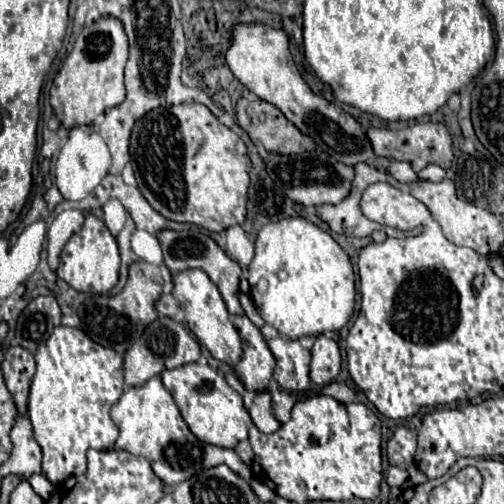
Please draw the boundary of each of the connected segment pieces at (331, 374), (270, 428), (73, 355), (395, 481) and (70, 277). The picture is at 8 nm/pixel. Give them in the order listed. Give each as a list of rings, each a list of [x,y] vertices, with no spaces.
[[[318,335],[314,347],[310,349],[312,363],[310,363],[310,379],[316,385],[328,385],[340,373],[340,349],[334,339]]]
[[[264,391],[264,393],[258,393],[254,397],[254,403],[252,407],[248,409],[250,417],[252,417],[252,423],[262,431],[262,433],[274,433],[280,427],[278,419],[274,417],[272,413],[272,401],[270,401],[270,393]]]
[[[56,327],[54,333],[50,335],[50,339],[38,347],[36,351],[36,373],[32,377],[32,385],[30,385],[30,395],[28,395],[28,417],[32,421],[32,427],[34,427],[34,439],[36,443],[42,447],[42,475],[52,483],[52,485],[58,485],[62,483],[64,479],[68,477],[78,477],[84,473],[86,469],[86,451],[88,449],[112,449],[116,439],[118,439],[118,427],[114,425],[114,421],[110,419],[110,407],[120,399],[120,395],[124,393],[124,377],[122,377],[122,357],[114,351],[114,349],[108,349],[108,347],[102,347],[98,343],[94,343],[82,329],[72,329],[72,327]]]
[[[391,466],[388,470],[386,481],[390,487],[400,487],[408,478],[407,470]]]
[[[90,213],[84,221],[84,227],[78,233],[74,233],[68,239],[68,243],[64,245],[64,249],[60,253],[60,267],[56,269],[56,273],[60,279],[64,279],[76,291],[106,293],[116,285],[119,268],[120,255],[116,239],[110,235],[106,225],[96,215]]]

